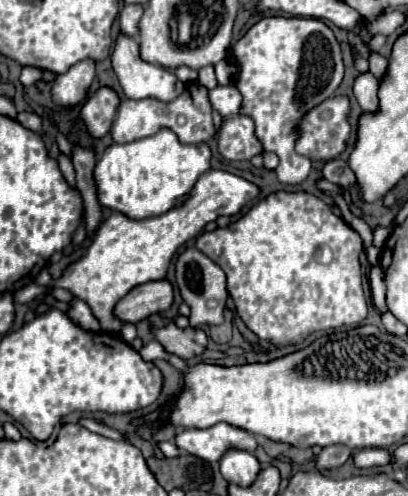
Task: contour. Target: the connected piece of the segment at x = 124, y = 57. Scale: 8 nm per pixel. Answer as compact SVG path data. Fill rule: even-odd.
M119 33L117 41L115 41L115 49L113 49L113 69L119 77L119 83L123 87L123 93L129 97L129 99L145 99L145 97L155 97L159 101L173 101L177 99L183 91L185 91L185 85L177 79L177 75L173 71L167 71L159 65L151 65L151 63L145 63L141 57L139 57L139 45L137 45L137 39L135 37L129 37L125 33Z

